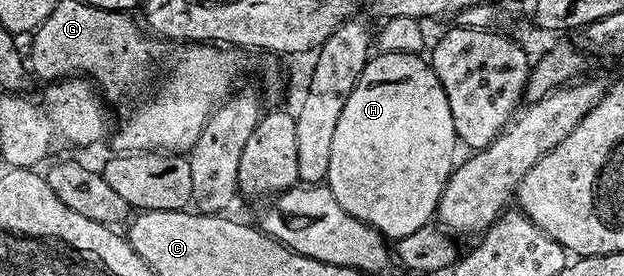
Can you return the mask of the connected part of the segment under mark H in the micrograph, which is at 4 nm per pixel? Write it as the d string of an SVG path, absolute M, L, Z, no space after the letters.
M377 52L370 57L368 64L363 68L361 78L355 84L355 88L347 96L343 104L343 113L339 115L339 124L335 124L335 140L331 144L331 168L327 168L327 185L329 190L339 200L339 208L351 216L355 216L360 222L367 223L377 230L386 239L396 240L419 228L430 225L434 221L437 213L437 205L443 196L443 188L447 180L453 174L457 146L459 139L455 132L455 120L451 120L451 104L447 104L447 96L443 92L443 84L435 76L432 65L428 61L421 59L420 53L404 54L403 52Z

